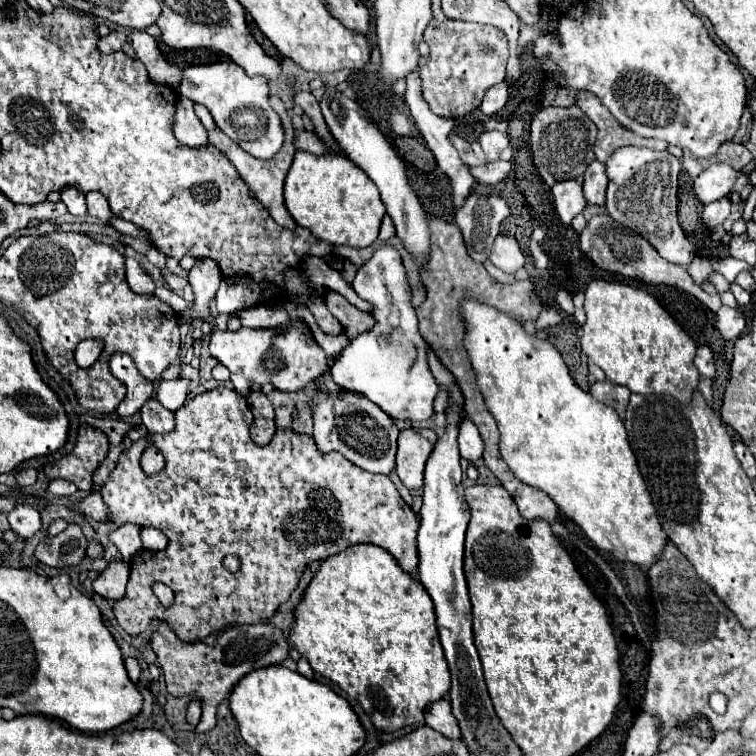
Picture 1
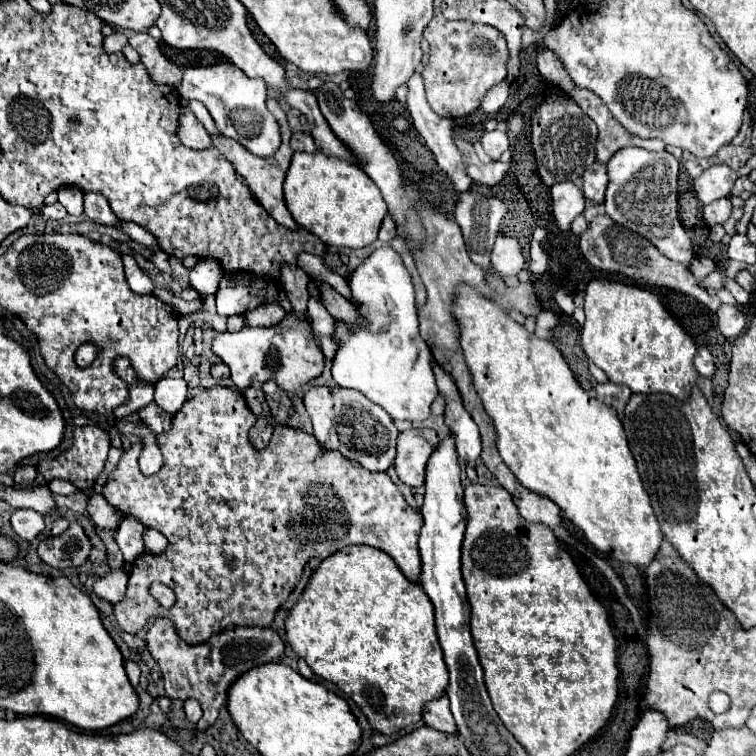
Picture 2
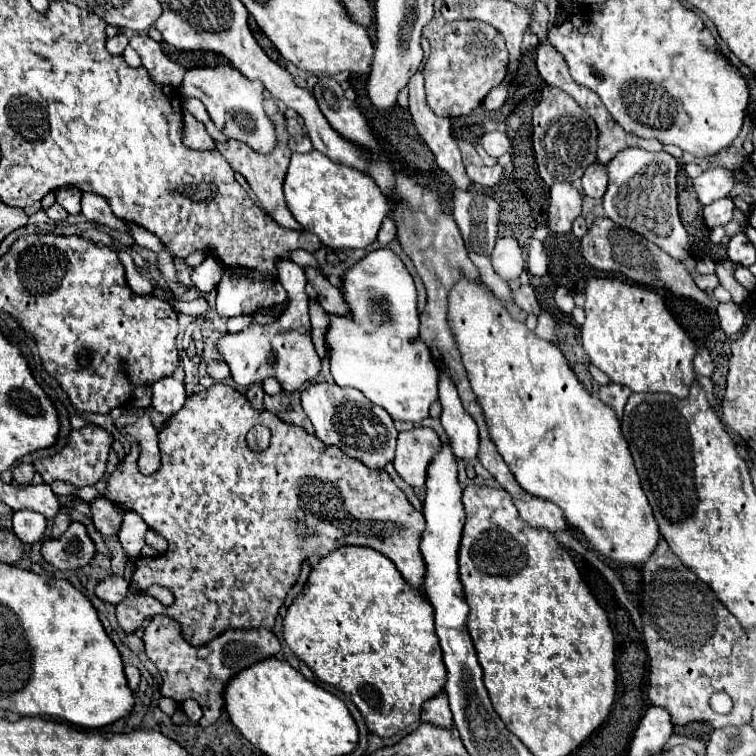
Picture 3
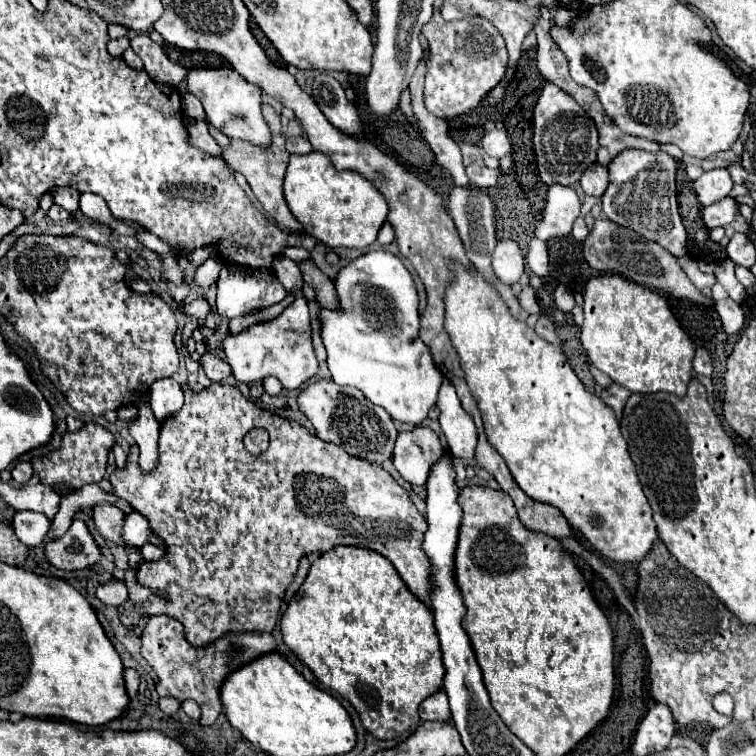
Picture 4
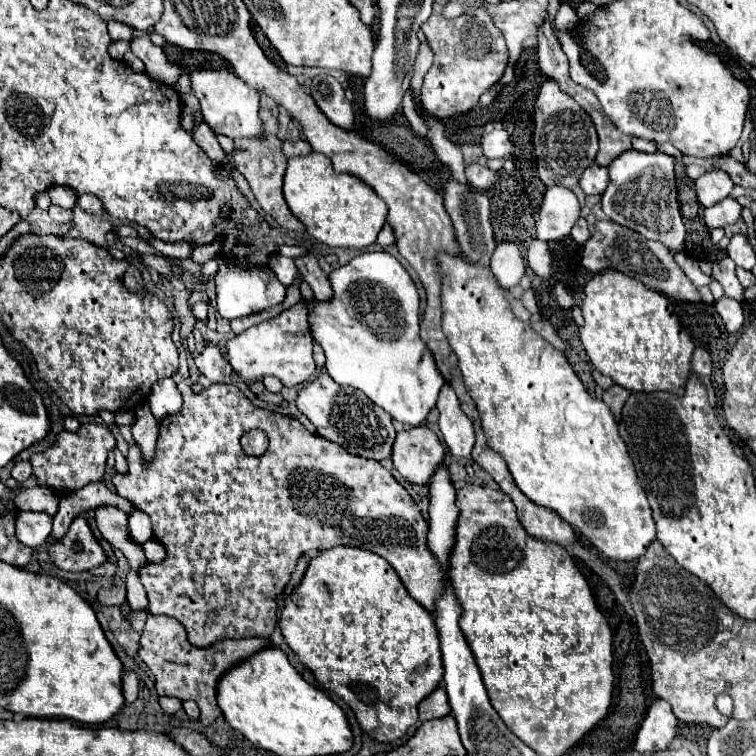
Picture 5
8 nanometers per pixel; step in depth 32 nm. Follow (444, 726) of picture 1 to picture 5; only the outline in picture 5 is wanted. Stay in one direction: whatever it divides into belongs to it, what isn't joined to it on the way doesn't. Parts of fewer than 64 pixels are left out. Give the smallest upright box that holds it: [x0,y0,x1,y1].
[420,686,450,720]

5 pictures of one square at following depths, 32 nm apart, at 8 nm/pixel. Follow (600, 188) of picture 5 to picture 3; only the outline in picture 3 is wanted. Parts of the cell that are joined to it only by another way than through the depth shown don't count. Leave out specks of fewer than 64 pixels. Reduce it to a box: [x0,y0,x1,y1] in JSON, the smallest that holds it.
[582,164,608,198]

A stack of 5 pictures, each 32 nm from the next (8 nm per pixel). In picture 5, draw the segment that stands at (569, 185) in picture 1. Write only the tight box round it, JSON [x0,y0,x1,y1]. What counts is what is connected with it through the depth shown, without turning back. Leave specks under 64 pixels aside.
[536,186,580,242]

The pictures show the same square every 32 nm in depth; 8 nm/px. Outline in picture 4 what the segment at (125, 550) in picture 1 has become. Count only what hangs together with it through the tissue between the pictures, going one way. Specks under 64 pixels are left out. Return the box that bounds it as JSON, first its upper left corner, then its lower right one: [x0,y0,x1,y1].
[124,512,150,548]

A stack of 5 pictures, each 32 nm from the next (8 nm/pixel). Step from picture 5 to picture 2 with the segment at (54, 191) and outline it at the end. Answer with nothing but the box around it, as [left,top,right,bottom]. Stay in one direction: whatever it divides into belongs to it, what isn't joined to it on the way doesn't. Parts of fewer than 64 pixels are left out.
[58,188,82,214]

